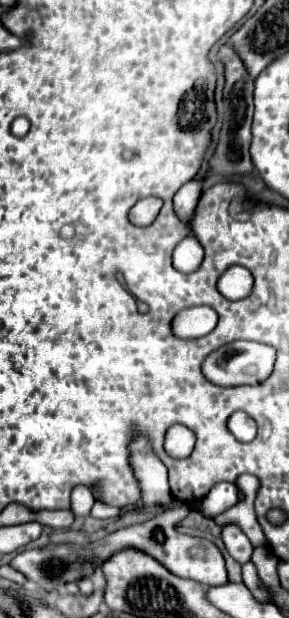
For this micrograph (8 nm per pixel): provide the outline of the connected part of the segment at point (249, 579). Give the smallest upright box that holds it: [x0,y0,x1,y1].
[242,561,268,601]

